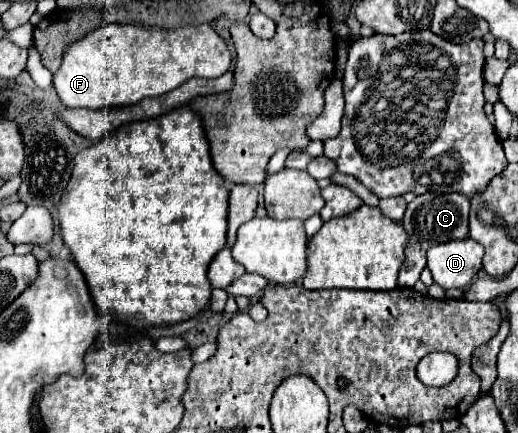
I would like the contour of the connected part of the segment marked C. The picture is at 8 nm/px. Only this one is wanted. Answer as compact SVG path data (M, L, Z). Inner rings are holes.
M427 192L417 196L413 202L409 202L407 212L403 216L403 226L409 232L409 244L405 250L405 262L399 272L399 288L413 288L415 282L421 276L421 270L425 268L425 252L435 246L443 244L449 240L459 240L469 236L467 228L467 218L469 218L469 200L463 198L463 194L437 194L437 192Z

